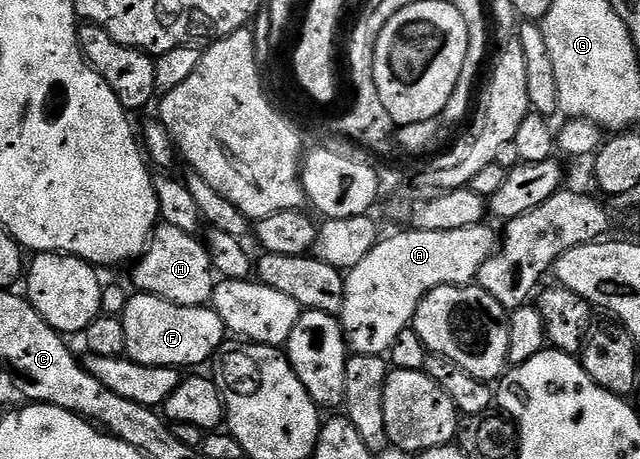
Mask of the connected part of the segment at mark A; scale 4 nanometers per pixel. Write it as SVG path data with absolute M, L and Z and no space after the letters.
M488 225L472 226L471 228L455 228L455 232L427 232L426 230L402 229L402 234L393 234L390 238L382 237L345 274L345 291L341 304L339 321L345 333L346 347L353 354L388 355L391 344L399 332L410 329L417 305L440 286L463 286L476 279L477 272L495 249L495 234L488 230Z

